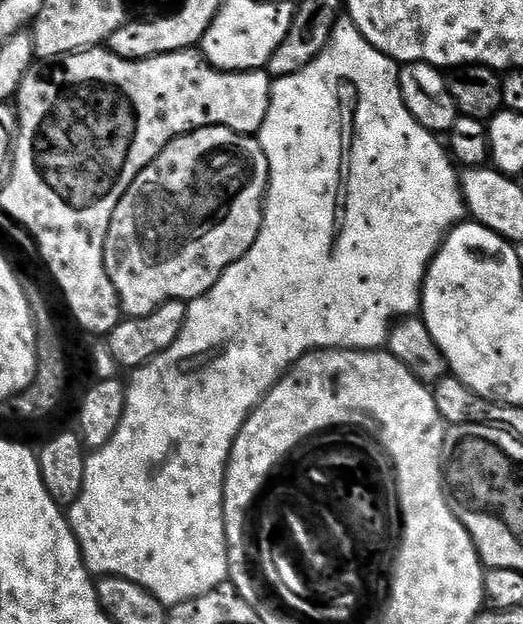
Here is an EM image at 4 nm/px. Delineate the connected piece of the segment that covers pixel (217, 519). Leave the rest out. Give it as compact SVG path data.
M342 16L337 19L337 26L331 32L323 52L319 52L319 56L311 60L307 68L273 82L267 120L263 120L259 131L259 141L269 165L269 191L265 193L265 215L259 236L242 258L225 269L223 276L219 276L217 283L207 293L188 303L189 312L183 332L179 332L179 340L130 373L133 375L127 378L125 411L115 436L111 436L107 444L96 447L85 459L83 488L73 505L68 507L67 517L90 575L131 580L154 594L166 608L195 600L219 588L229 576L223 512L225 469L231 448L253 409L304 354L314 350L380 350L388 343L394 322L420 311L425 274L450 230L466 221L467 207L461 191L459 170L446 143L442 139L440 142L437 139L440 137L434 131L423 128L423 124L411 116L403 100L400 75L398 63L371 45L348 16Z

